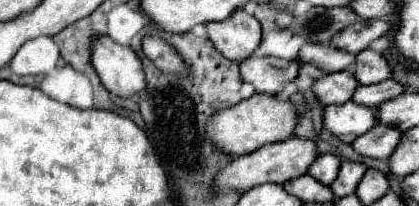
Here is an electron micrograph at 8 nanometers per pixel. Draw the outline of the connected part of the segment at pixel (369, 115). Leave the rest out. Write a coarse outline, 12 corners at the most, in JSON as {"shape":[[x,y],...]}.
{"shape":[[327,105],[325,129],[353,143],[379,123],[375,109]]}

